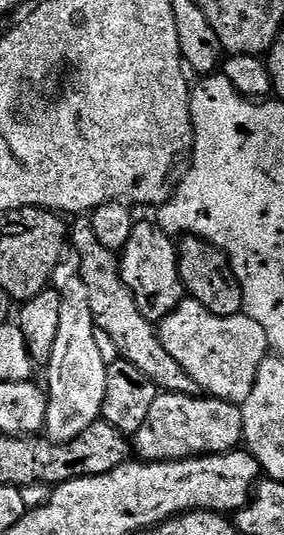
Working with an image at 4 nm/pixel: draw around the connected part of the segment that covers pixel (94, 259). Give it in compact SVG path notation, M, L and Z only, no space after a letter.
M79 218L69 232L69 244L74 255L81 262L81 277L85 280L86 289L89 290L90 309L93 310L95 327L105 337L111 339L111 344L116 348L122 359L129 361L151 380L159 390L176 392L186 396L200 395L200 388L189 374L185 374L185 366L165 350L161 342L156 325L141 314L129 286L125 286L122 274L119 273L120 257L101 244L97 234L93 234L91 221Z

